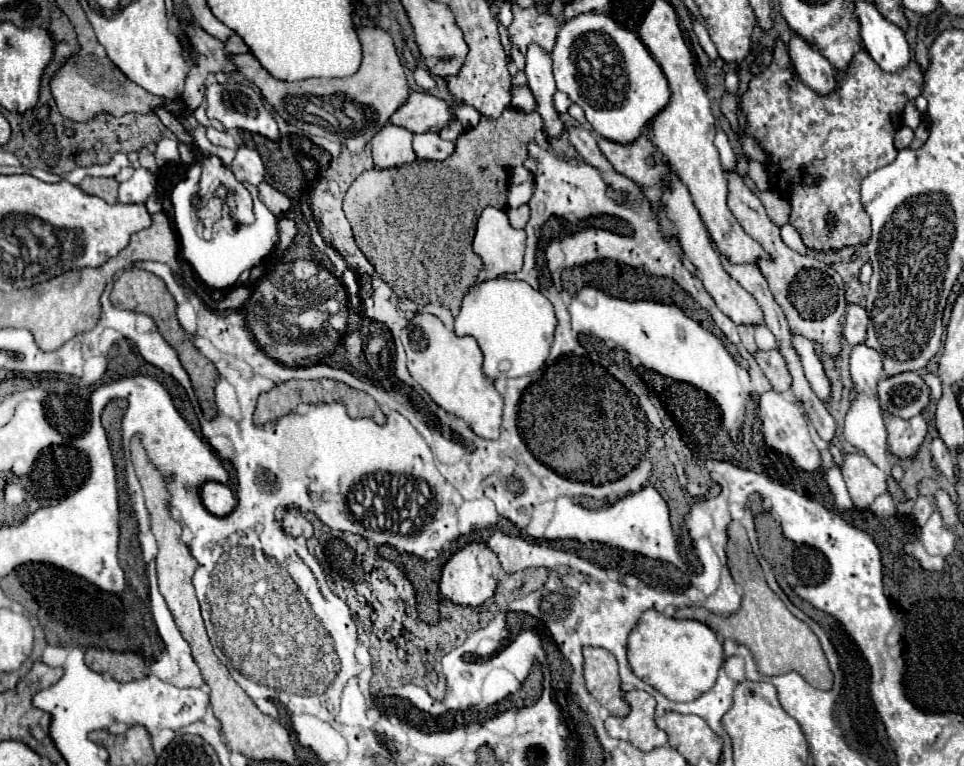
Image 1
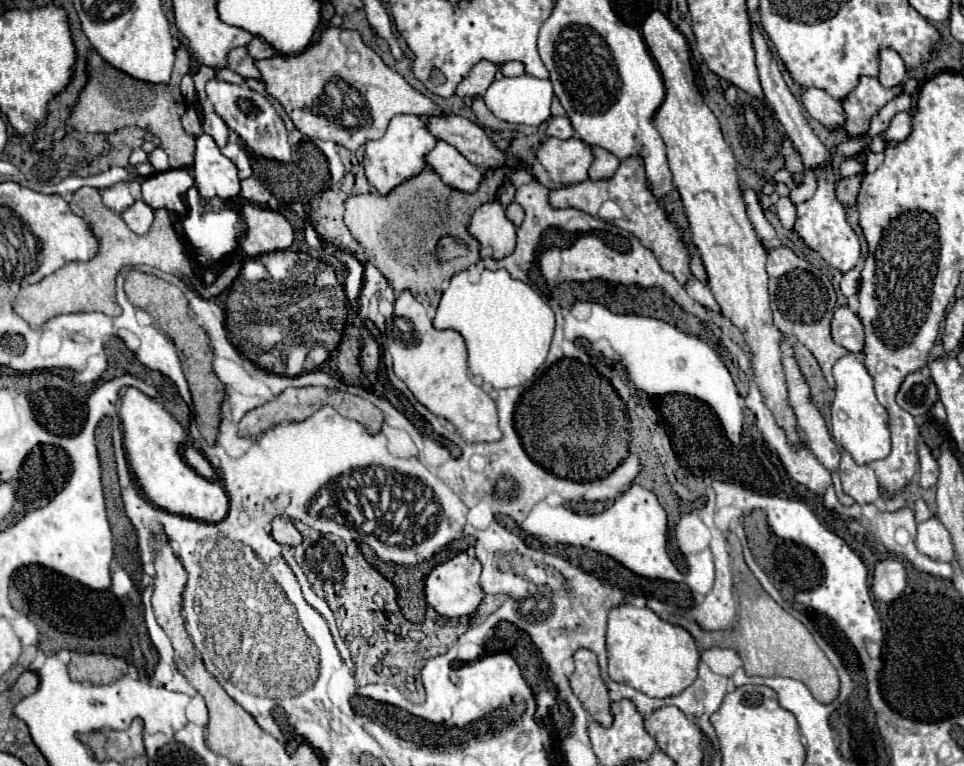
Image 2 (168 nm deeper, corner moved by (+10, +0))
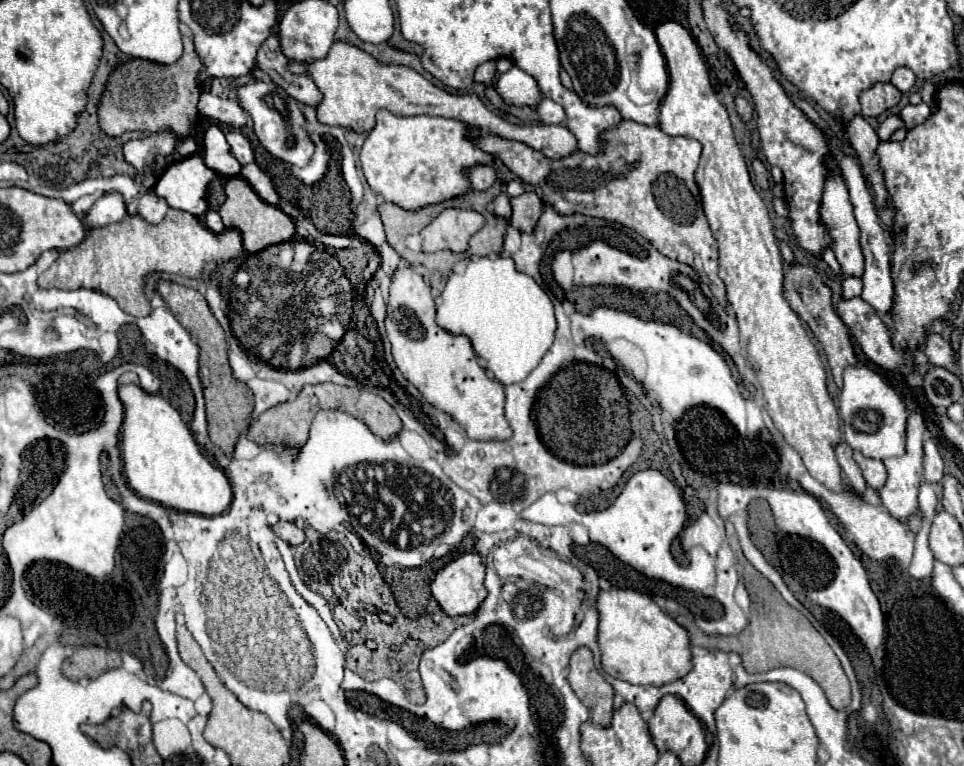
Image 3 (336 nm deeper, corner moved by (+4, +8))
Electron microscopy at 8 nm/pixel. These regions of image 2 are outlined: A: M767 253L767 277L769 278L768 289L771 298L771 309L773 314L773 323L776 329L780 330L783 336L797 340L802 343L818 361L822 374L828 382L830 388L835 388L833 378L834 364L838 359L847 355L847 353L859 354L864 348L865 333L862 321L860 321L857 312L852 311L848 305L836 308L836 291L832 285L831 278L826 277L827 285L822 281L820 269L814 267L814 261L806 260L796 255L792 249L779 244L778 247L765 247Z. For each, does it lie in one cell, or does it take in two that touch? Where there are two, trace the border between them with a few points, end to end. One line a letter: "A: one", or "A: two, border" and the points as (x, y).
A: two, border (835, 307), (830, 321), (830, 335), (834, 341), (848, 352)

